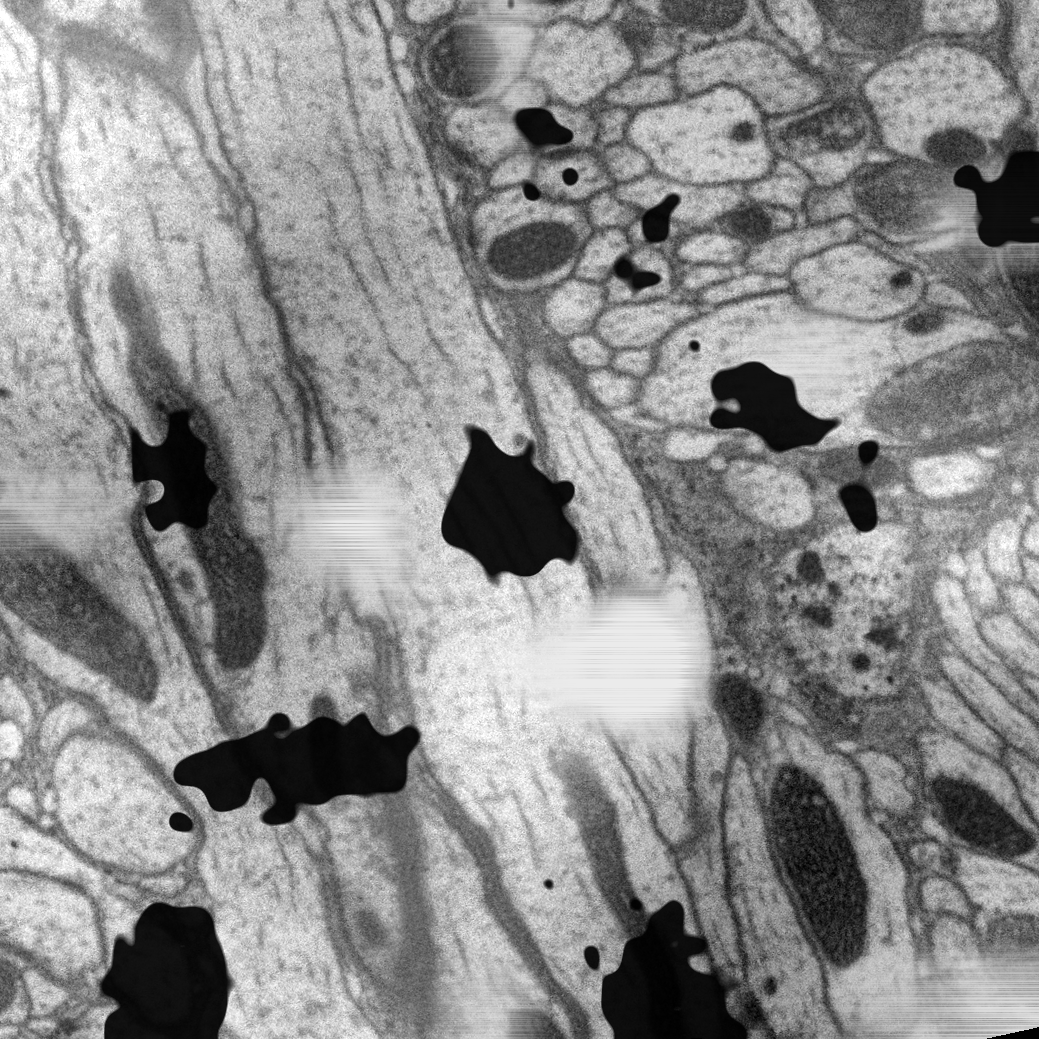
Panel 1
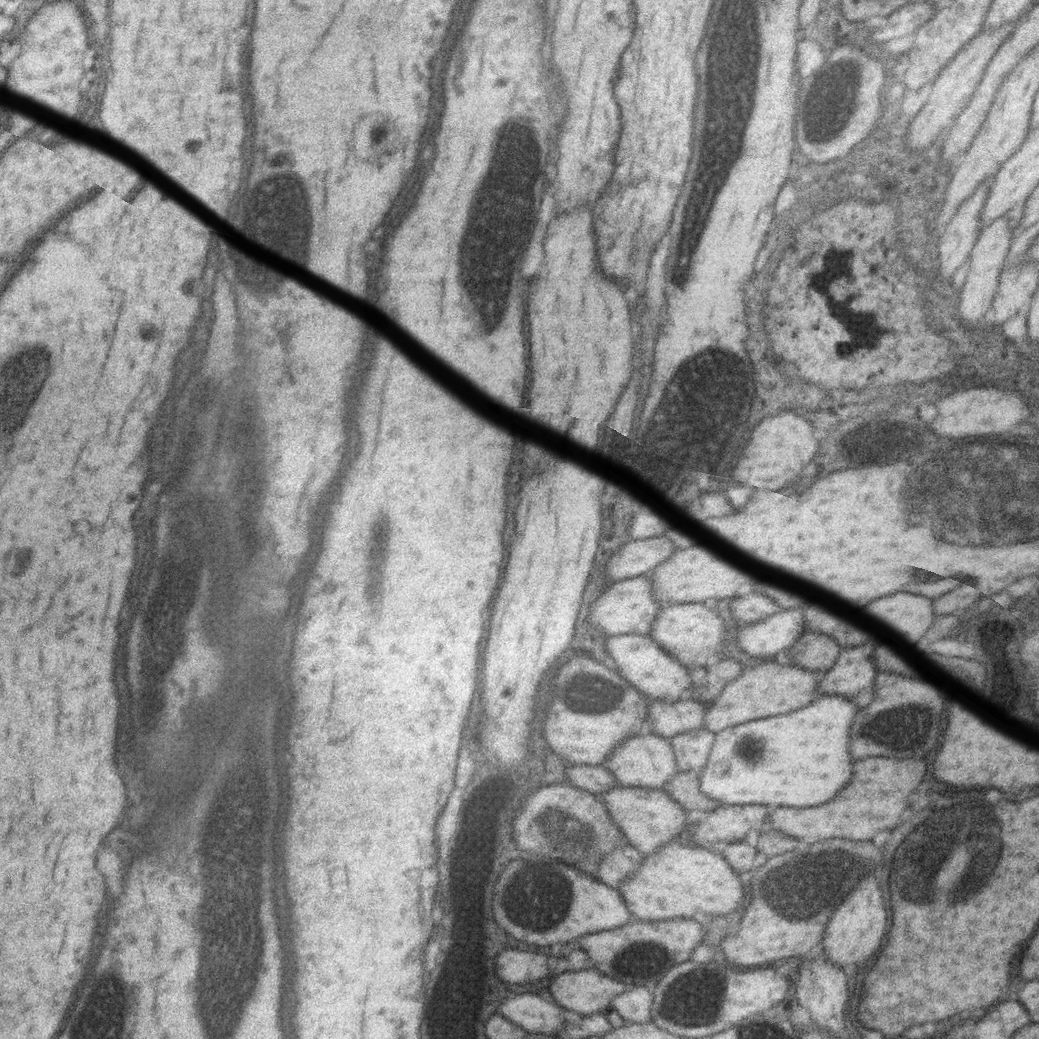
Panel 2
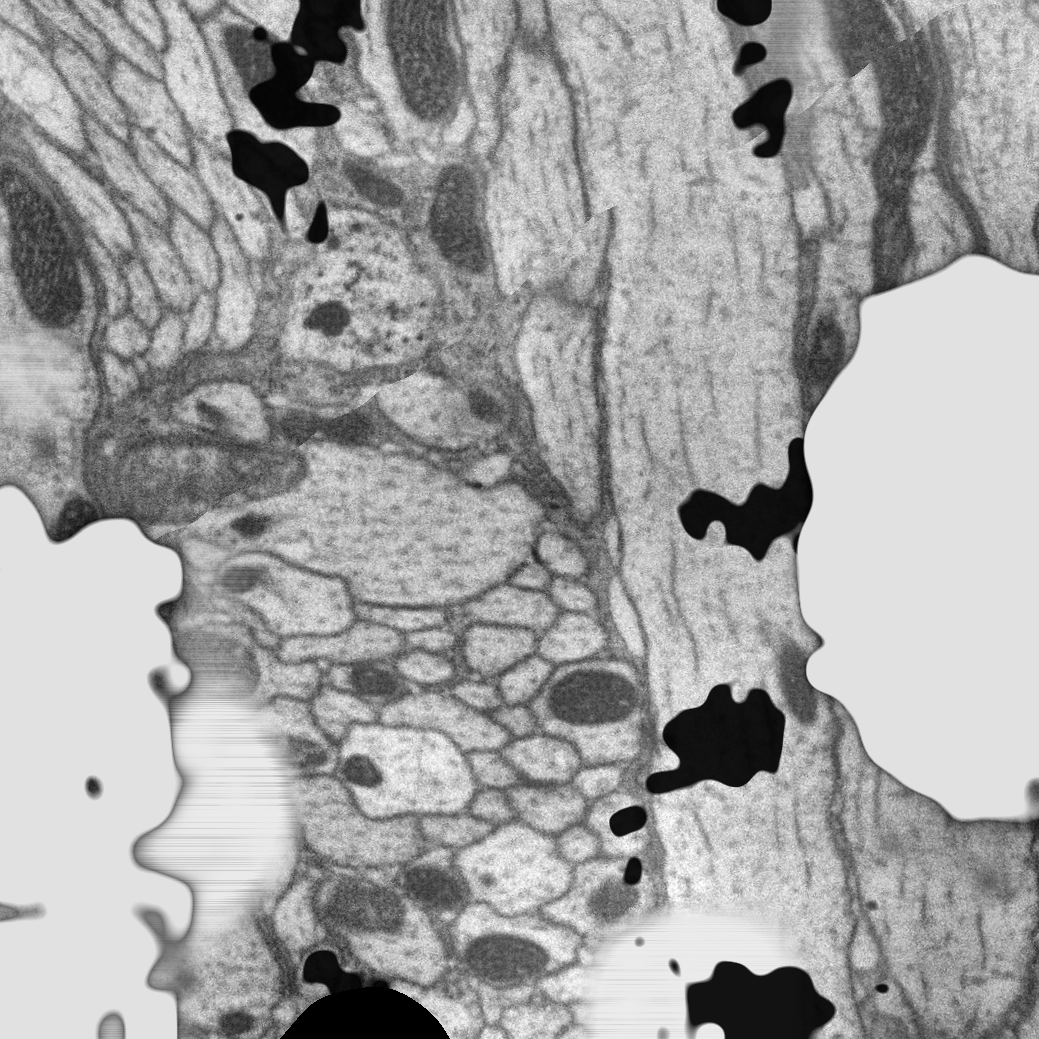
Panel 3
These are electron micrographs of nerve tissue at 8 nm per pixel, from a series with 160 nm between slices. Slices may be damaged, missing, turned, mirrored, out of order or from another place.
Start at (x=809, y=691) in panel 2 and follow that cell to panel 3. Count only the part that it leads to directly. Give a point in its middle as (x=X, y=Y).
(x=471, y=730)

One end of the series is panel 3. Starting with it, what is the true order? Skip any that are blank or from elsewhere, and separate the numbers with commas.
3, 1, 2

